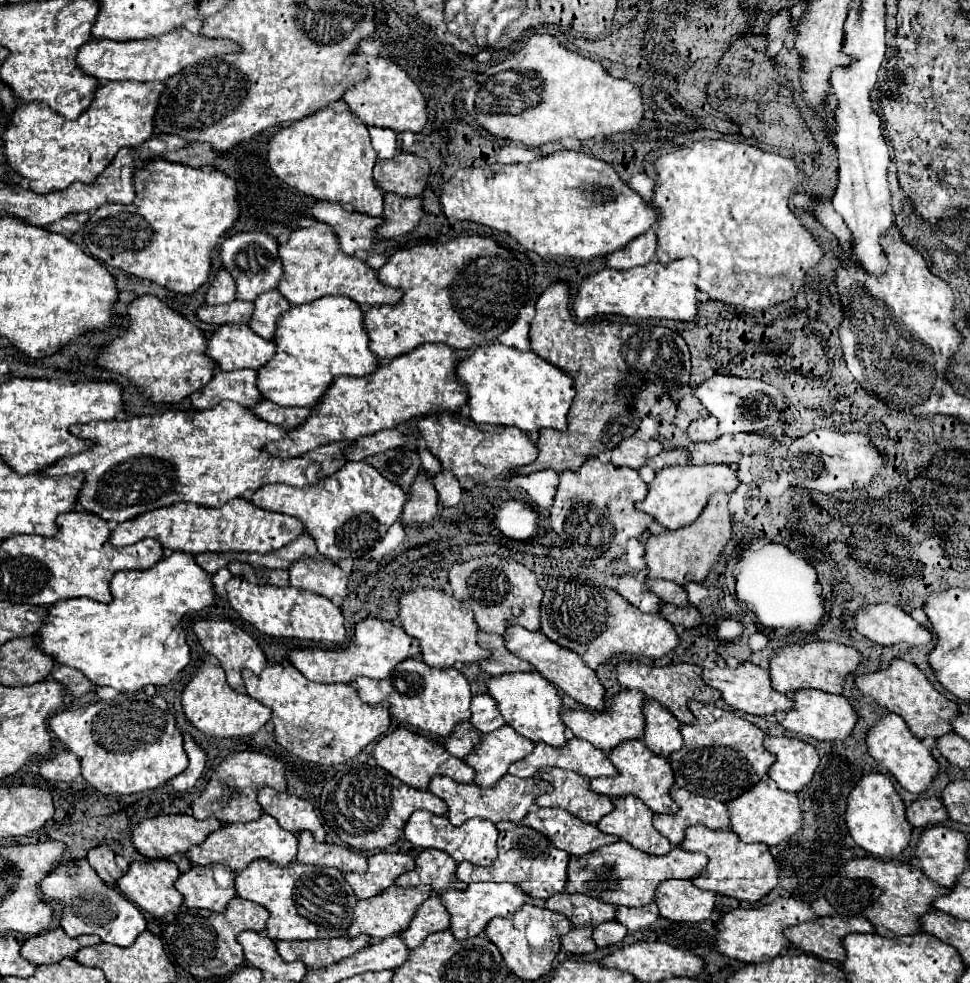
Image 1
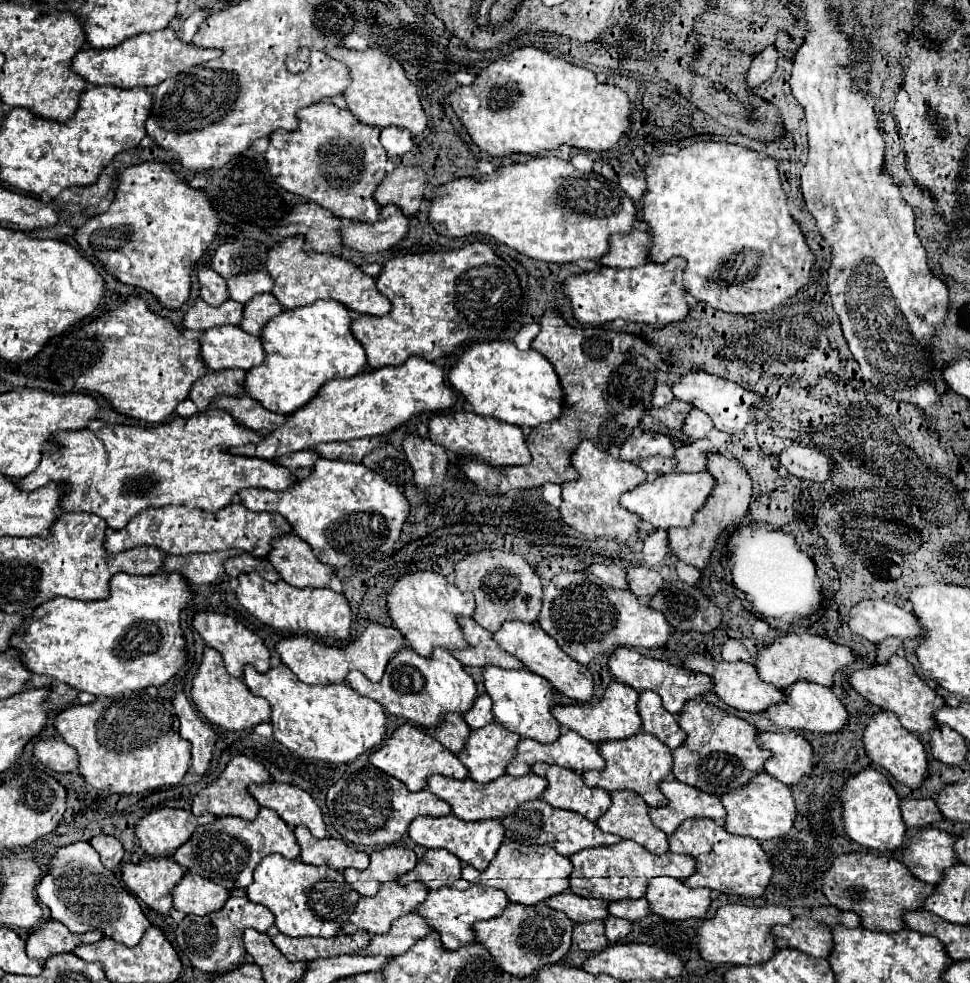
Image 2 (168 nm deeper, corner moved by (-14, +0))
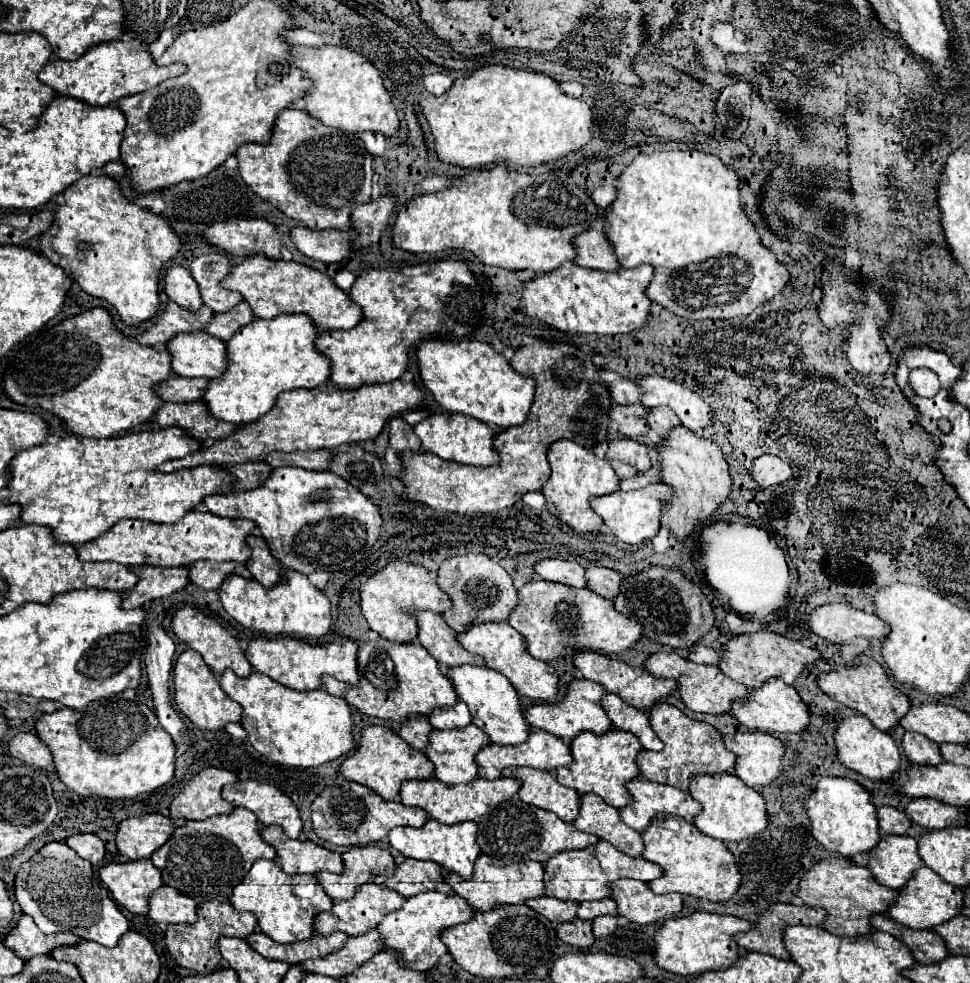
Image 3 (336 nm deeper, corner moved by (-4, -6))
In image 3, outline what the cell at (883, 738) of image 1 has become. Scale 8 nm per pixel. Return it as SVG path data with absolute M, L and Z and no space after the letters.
M853 715L853 717L845 717L839 721L835 729L835 749L837 749L837 759L841 759L841 763L847 769L873 781L889 781L901 763L901 755L899 755L899 749L893 737L889 733L879 731L863 715Z

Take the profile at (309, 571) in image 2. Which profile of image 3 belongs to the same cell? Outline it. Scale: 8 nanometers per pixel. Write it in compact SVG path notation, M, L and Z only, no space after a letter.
M249 535L247 543L251 547L251 559L245 563L245 567L263 587L273 587L281 579L283 567L273 559L267 543L259 535Z

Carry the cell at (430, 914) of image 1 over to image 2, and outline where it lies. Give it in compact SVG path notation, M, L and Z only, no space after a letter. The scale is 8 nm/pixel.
M411 913L411 915L397 919L391 925L389 933L371 937L369 947L359 951L359 953L363 953L363 955L385 955L385 957L401 955L413 943L427 937L429 933L431 933L431 927L427 927L427 923L423 923L423 919L419 919L419 915Z

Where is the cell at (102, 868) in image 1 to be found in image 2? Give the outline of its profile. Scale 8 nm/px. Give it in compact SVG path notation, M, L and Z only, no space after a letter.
M97 835L97 837L93 837L89 843L91 843L91 847L101 855L101 863L103 863L107 869L115 871L115 869L121 867L125 849L123 849L123 845L121 845L115 837L111 837L111 835Z

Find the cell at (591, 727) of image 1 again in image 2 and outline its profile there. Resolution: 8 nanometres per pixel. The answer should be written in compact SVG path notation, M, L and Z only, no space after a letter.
M611 683L603 695L603 699L597 699L593 703L577 703L577 705L555 705L553 717L561 723L563 729L573 729L587 741L601 745L605 741L619 741L637 735L643 729L643 721L639 719L637 711L637 699L639 693L623 683Z

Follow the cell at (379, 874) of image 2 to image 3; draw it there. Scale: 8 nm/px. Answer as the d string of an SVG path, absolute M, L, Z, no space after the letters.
M351 847L349 851L341 853L345 869L339 875L329 871L321 871L317 875L321 887L333 901L351 899L359 885L369 883L373 875L391 875L395 871L395 861L387 849L381 847Z

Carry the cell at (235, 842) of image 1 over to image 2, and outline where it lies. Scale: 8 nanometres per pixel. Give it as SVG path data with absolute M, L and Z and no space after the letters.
M261 809L255 821L247 821L241 817L219 817L211 825L201 825L193 833L193 837L175 851L173 859L187 867L189 873L203 875L223 887L247 887L253 881L253 871L259 861L271 853L279 853L287 859L297 859L301 855L301 847L293 835L293 829L279 819L279 815L271 809Z

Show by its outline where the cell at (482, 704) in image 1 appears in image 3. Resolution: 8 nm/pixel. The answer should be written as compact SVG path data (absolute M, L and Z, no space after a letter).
M457 701L451 707L437 707L433 713L427 715L431 725L435 729L455 729L455 727L465 727L471 723L469 709L465 707L463 701Z

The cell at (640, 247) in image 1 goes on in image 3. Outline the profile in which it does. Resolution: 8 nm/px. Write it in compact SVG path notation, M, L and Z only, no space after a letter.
M587 229L585 233L579 233L573 241L575 245L575 263L579 267L589 267L597 271L613 271L619 269L617 257L605 237L603 231Z

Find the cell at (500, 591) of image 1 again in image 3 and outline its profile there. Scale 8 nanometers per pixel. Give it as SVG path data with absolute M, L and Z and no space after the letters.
M467 553L445 559L437 571L437 585L453 601L453 607L441 613L441 617L455 631L463 631L471 625L485 621L507 621L509 613L517 605L517 589L513 585L513 579L501 565L497 565L487 555Z

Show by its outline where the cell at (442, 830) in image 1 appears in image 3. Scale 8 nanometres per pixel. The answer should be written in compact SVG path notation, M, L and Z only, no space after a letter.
M429 819L423 827L393 827L389 831L389 845L397 849L401 855L409 859L421 859L421 861L435 861L447 871L459 873L463 879L469 879L473 875L473 863L479 855L479 847L475 843L477 837L477 825L473 821L457 823L457 825L443 825L435 819Z

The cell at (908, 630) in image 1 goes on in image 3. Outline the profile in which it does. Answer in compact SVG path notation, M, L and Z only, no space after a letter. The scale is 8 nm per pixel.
M847 603L821 605L807 615L805 623L815 635L835 645L855 637L883 639L889 633L889 625L883 623L877 615L859 611Z

